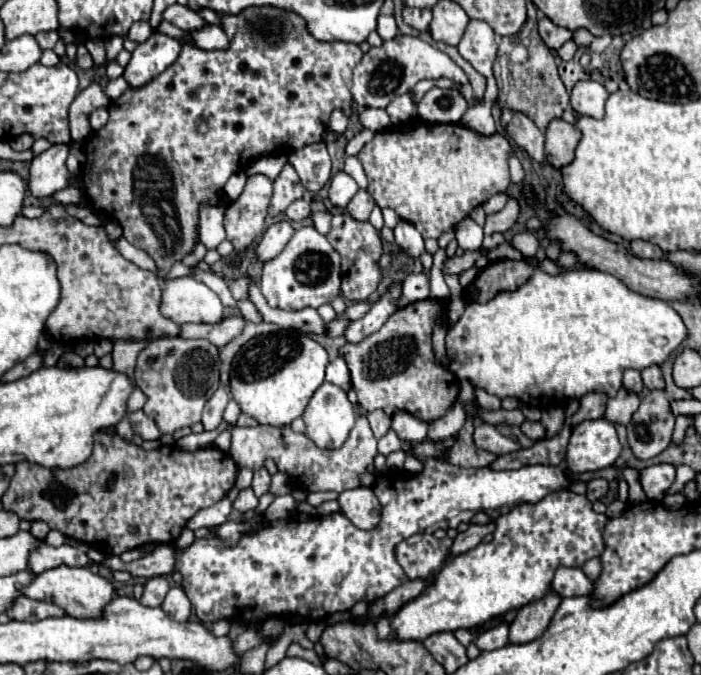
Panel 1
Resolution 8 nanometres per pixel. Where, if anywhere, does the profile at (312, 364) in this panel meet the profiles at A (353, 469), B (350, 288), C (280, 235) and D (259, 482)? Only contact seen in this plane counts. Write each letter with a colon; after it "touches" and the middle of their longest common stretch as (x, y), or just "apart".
A: touches (274, 425)
B: apart
C: apart
D: apart

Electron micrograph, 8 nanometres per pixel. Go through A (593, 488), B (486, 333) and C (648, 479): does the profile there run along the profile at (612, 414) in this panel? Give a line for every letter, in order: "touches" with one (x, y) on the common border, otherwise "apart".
A: apart
B: touches (616, 392)
C: apart

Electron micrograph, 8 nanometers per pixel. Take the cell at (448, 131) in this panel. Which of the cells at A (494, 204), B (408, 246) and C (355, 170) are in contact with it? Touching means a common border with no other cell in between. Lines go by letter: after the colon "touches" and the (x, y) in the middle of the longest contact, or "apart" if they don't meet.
A: touches (493, 195)
B: touches (414, 227)
C: touches (364, 171)

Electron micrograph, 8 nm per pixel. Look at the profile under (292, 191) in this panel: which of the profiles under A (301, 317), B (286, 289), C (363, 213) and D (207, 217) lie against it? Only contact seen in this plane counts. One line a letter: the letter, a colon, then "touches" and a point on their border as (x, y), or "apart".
A: apart
B: apart
C: apart
D: apart

